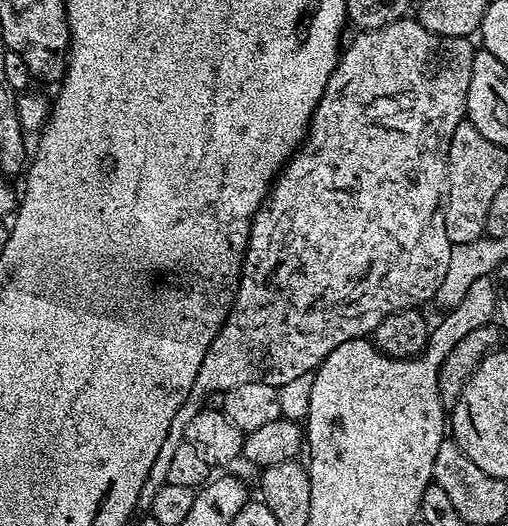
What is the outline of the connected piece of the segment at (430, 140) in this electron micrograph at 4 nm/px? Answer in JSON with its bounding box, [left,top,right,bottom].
[137,16,475,510]

